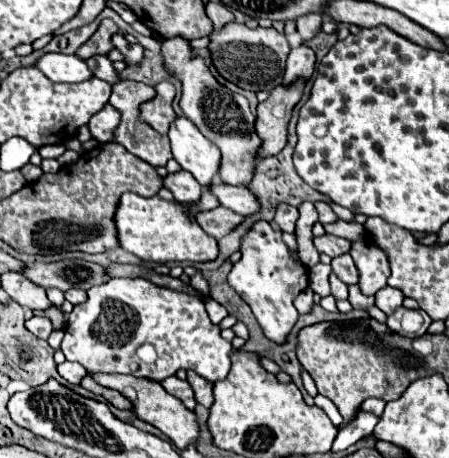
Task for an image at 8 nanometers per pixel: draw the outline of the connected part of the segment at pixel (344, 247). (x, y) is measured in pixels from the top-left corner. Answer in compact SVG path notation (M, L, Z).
M324 234L324 236L314 238L316 250L318 250L318 252L324 252L324 254L328 254L328 256L332 256L332 258L350 252L350 244L352 244L350 240L338 238L338 236L332 236L332 234Z

